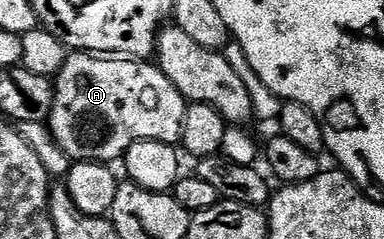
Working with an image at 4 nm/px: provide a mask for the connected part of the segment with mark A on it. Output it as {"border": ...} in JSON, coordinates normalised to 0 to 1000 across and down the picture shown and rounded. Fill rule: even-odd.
{"border":[[[182,218],[138,347],[130,561],[193,678],[297,686],[349,594],[406,586],[453,603],[471,582],[490,431],[448,335],[388,255]]]}

